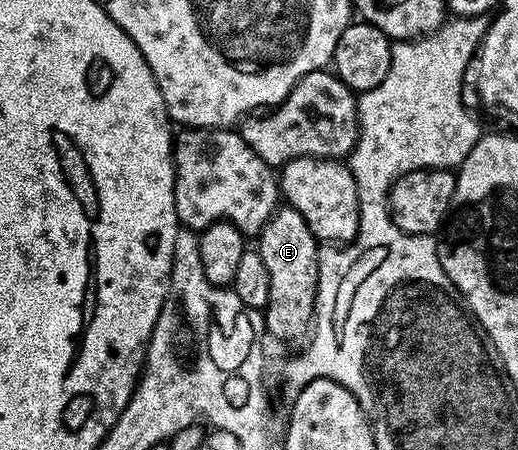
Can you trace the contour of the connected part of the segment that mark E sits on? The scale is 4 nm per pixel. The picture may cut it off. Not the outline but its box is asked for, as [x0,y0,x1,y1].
[256,204,320,343]

